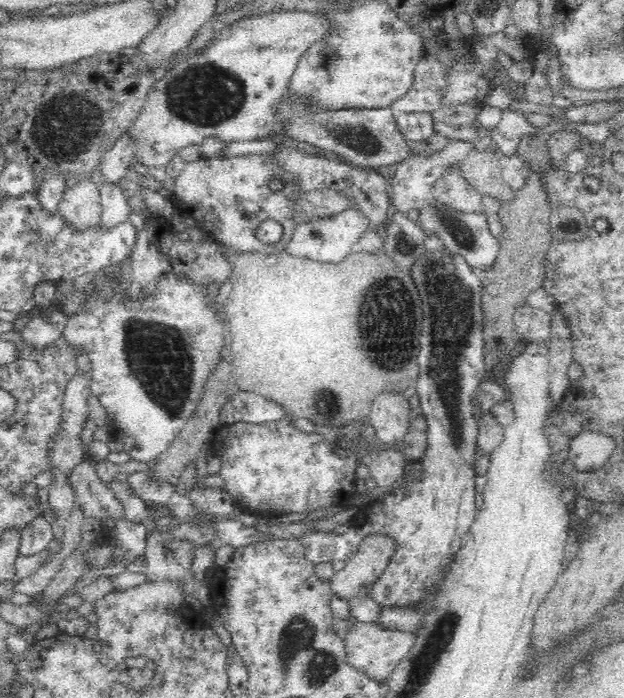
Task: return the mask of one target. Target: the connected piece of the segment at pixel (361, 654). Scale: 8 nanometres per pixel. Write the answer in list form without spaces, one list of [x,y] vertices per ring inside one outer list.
[[[378,623],[355,625],[344,638],[344,660],[370,679],[382,682],[392,673],[400,658],[404,658],[406,652],[412,648],[414,640],[414,633],[384,630]]]

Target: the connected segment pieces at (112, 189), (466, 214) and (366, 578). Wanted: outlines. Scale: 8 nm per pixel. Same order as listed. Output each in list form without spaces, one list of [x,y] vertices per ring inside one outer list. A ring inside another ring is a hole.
[[[99,182],[100,218],[104,226],[114,226],[128,219],[131,208],[124,192],[124,183]]]
[[[454,140],[442,150],[432,145],[410,154],[408,158],[399,161],[392,168],[390,179],[392,199],[390,201],[395,212],[414,218],[426,236],[438,236],[442,247],[450,253],[464,257],[467,264],[481,275],[490,269],[499,257],[500,240],[496,239],[488,229],[488,220],[484,212],[456,210],[454,207],[440,205],[434,187],[436,179],[440,178],[441,171],[449,163],[459,162],[466,158],[466,154],[477,146],[477,143]]]
[[[376,532],[366,536],[357,554],[346,561],[346,567],[331,578],[331,590],[341,598],[357,598],[366,595],[370,584],[389,566],[398,550],[396,535]]]

